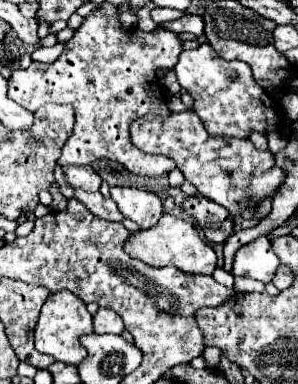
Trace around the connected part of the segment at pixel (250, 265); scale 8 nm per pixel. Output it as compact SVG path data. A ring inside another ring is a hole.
M259 237L237 251L235 263L233 263L233 275L251 277L251 279L269 283L275 275L277 265L279 265L279 259L271 249L271 241L267 237Z

